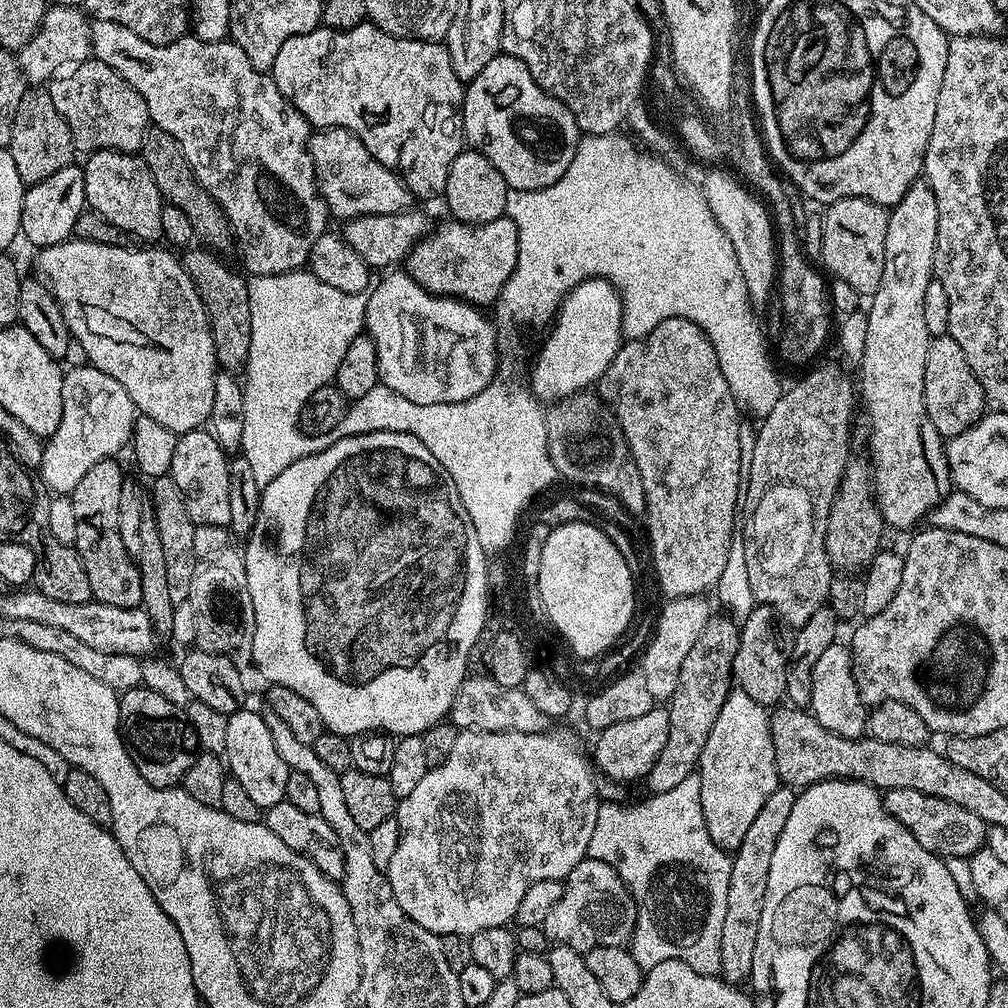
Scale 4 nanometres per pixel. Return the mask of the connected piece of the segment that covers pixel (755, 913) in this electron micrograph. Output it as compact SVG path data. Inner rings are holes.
M781 786L766 798L762 810L758 810L753 824L746 830L742 842L731 853L730 890L726 894L726 926L725 933L748 932L754 934L758 930L758 922L762 922L762 902L766 902L766 882L770 882L770 861L774 859L774 850L778 846L778 838L782 838L782 829L790 818L790 810L794 810L797 789Z

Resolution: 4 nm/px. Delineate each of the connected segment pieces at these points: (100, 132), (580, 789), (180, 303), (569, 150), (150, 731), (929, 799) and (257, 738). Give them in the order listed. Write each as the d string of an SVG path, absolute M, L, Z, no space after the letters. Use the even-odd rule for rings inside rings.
M89 58L57 70L48 81L46 90L58 114L62 114L66 126L70 126L77 153L91 154L98 150L139 153L150 127L148 107L142 94L138 94L122 74L110 70L110 66L101 60Z
M552 730L522 734L521 732L473 732L457 731L454 746L450 754L437 768L429 768L428 773L414 786L411 794L396 805L395 820L400 823L398 848L390 858L390 866L386 875L390 882L390 890L394 890L394 898L398 898L398 906L418 922L418 926L426 926L426 930L435 936L473 936L478 930L486 930L490 926L505 926L508 919L520 908L524 895L535 884L543 880L563 881L578 866L580 860L588 856L590 834L594 834L594 822L598 818L601 797L596 797L596 780L592 777L593 765L580 753L580 748L568 736L555 736Z
M69 238L60 244L41 248L35 253L37 255L36 268L41 272L37 273L39 273L44 283L47 284L48 289L54 294L54 298L62 310L62 318L66 318L66 326L68 327L71 339L82 342L82 347L88 355L88 364L96 367L98 370L105 371L106 374L110 374L126 390L126 393L133 400L135 411L139 415L154 418L154 422L166 426L166 430L177 434L193 432L196 428L204 428L209 423L212 407L214 406L214 382L216 381L218 371L212 327L208 321L208 311L204 305L204 299L201 298L196 284L184 268L181 257L175 251L169 250L167 247L164 247L165 249L156 248L160 246L128 247Z
M495 56L482 69L478 78L467 81L464 89L464 138L475 151L485 156L502 174L509 189L517 192L533 192L539 188L549 188L574 162L576 147L581 138L581 130L576 125L574 114L558 98L554 98L530 74L528 67L518 58Z
M146 687L131 688L119 693L120 737L138 770L155 788L174 788L181 783L186 770L198 755L200 743L187 715L175 704L166 702L162 694Z
M890 788L883 793L884 809L902 826L909 828L918 838L918 842L930 854L947 858L950 856L965 856L971 858L978 850L976 844L976 827L978 821L971 813L969 805L959 799L946 802L946 798L934 798L934 794L922 794L922 790L906 790L905 788Z
M233 712L226 722L226 746L222 753L231 779L244 791L244 796L259 810L267 810L282 802L286 794L286 778L290 771L289 761L284 761L268 724L256 712Z

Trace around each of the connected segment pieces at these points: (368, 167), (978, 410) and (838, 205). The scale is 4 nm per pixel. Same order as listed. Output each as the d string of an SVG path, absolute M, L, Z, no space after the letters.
M322 128L308 137L308 153L316 175L316 189L329 213L340 222L359 216L381 216L409 211L414 197L403 179L393 169L382 166L364 143L350 130Z
M947 334L933 336L928 341L926 350L926 382L922 386L924 395L924 414L927 423L943 438L951 438L962 434L967 428L973 428L986 412L984 391L974 378L974 370L966 363L966 354L962 354L962 346L954 342Z
M857 196L831 201L825 208L828 209L824 212L824 221L818 224L822 230L823 267L828 267L835 279L850 282L861 294L876 292L882 282L889 209Z

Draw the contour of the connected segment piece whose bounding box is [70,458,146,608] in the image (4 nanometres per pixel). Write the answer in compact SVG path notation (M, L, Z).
M111 458L95 462L70 493L78 521L74 547L82 566L86 566L86 575L90 577L93 600L110 606L139 608L146 600L142 594L140 570L133 556L126 550L118 530L118 505L122 503L122 494L126 490L124 472L118 461Z

